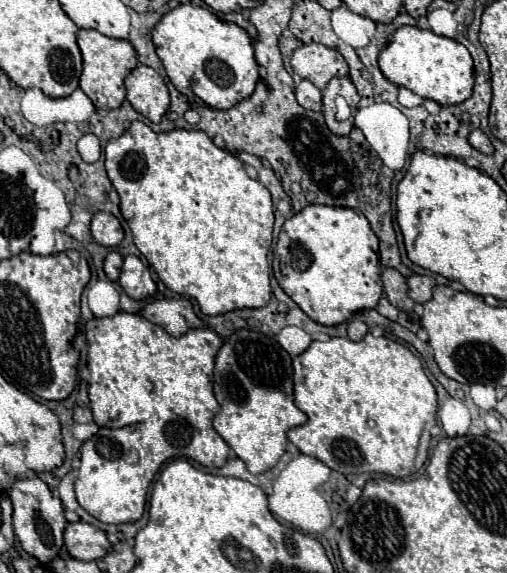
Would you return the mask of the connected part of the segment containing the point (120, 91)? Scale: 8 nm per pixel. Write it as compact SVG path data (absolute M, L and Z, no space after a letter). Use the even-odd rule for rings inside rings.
M80 30L78 32L78 46L84 56L84 70L80 76L80 88L88 94L96 108L120 108L126 98L124 78L136 68L138 58L136 50L128 40L108 38L98 30Z

